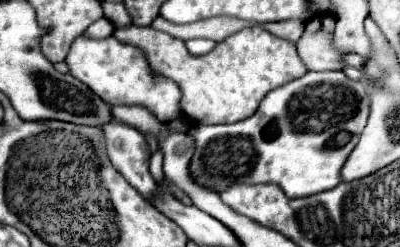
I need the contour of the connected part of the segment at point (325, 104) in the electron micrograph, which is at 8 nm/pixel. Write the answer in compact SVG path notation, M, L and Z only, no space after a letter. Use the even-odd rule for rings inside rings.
M341 70L327 72L307 72L305 76L287 82L271 90L257 112L235 124L217 126L193 126L189 134L195 140L195 154L189 164L191 178L209 190L223 192L233 184L279 184L285 196L303 198L313 196L339 184L339 168L355 148L361 130L365 128L369 116L369 98L365 84L349 80Z

